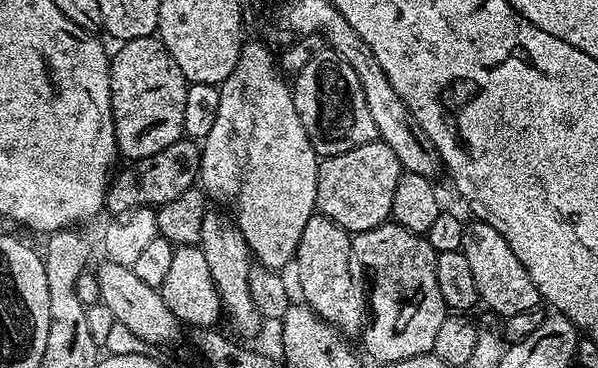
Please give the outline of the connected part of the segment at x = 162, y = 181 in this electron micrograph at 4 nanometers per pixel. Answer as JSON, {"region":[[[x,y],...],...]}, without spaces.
{"region":[[[188,138],[176,141],[171,146],[156,152],[154,156],[139,158],[128,164],[128,168],[119,172],[109,183],[105,194],[105,209],[114,216],[122,216],[128,210],[140,206],[161,207],[182,196],[197,181],[200,168],[199,145]]]}

